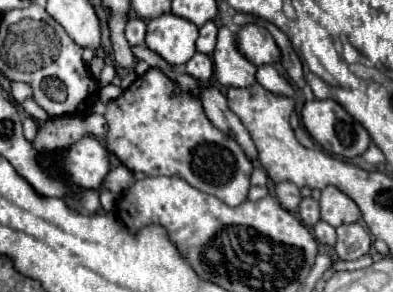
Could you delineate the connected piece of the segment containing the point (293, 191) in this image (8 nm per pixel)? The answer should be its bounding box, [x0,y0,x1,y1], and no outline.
[276,182,302,212]

